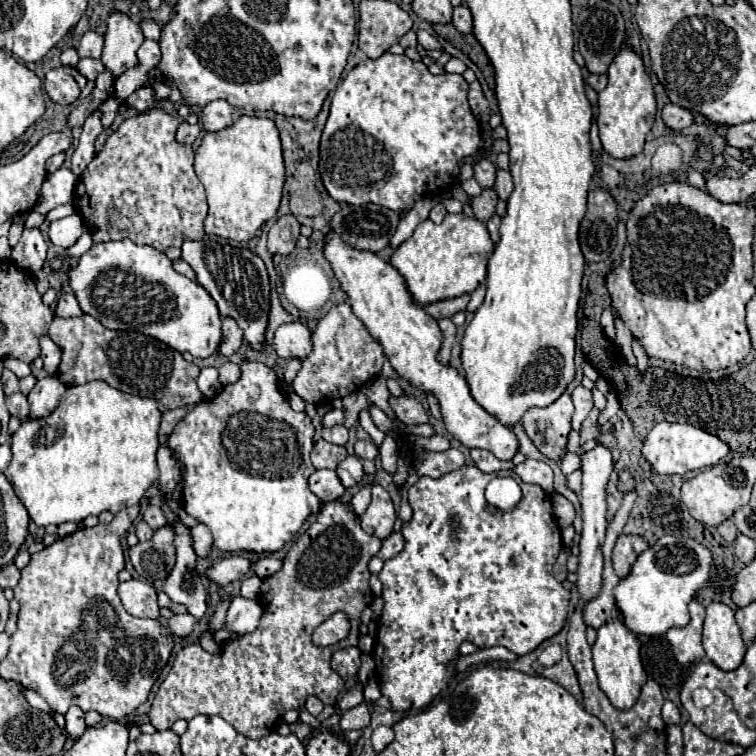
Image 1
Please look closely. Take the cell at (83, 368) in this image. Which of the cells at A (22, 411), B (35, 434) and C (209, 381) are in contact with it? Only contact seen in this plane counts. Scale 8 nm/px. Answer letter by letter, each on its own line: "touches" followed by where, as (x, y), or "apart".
A: apart
B: touches (120, 391)
C: touches (198, 386)

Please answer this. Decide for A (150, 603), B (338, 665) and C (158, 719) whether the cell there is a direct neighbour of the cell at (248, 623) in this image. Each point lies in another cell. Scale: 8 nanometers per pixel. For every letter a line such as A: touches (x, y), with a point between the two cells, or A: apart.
A: apart
B: apart
C: touches (259, 619)

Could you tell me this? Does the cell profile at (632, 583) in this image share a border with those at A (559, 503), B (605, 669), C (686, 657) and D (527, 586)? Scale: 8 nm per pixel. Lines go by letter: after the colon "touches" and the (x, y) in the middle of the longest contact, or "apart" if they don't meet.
A: apart
B: touches (625, 625)
C: touches (689, 617)
D: apart

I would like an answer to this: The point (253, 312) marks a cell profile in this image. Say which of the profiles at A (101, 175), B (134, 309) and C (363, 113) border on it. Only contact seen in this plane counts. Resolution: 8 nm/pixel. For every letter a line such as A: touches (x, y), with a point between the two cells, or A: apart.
A: touches (192, 239)
B: touches (210, 297)
C: apart

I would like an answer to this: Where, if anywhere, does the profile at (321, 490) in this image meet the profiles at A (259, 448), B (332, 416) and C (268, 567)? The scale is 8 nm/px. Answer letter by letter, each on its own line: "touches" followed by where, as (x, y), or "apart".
A: touches (310, 488)
B: apart
C: apart

